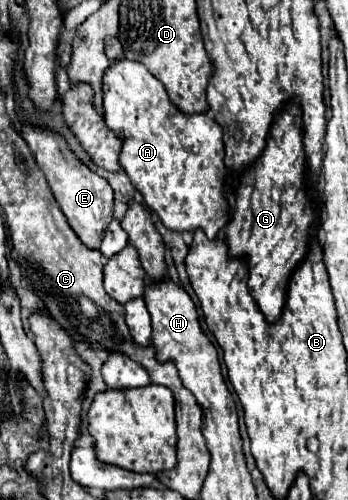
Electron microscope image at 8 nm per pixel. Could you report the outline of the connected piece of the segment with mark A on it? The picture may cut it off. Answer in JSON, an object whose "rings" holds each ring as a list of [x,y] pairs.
{"rings":[[[121,58],[113,60],[103,74],[103,106],[105,106],[105,124],[123,144],[119,164],[125,168],[133,186],[143,194],[149,210],[157,212],[161,222],[175,232],[203,228],[209,240],[229,222],[229,204],[223,198],[225,184],[225,144],[223,130],[209,112],[205,114],[183,114],[171,100],[165,86],[149,74],[139,62]]]}

